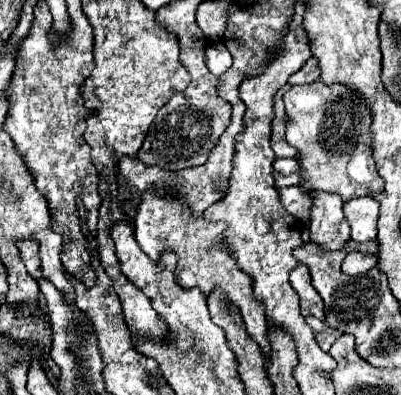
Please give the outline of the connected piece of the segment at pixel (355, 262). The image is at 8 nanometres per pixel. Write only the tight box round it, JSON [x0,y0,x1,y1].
[342,251,378,275]

